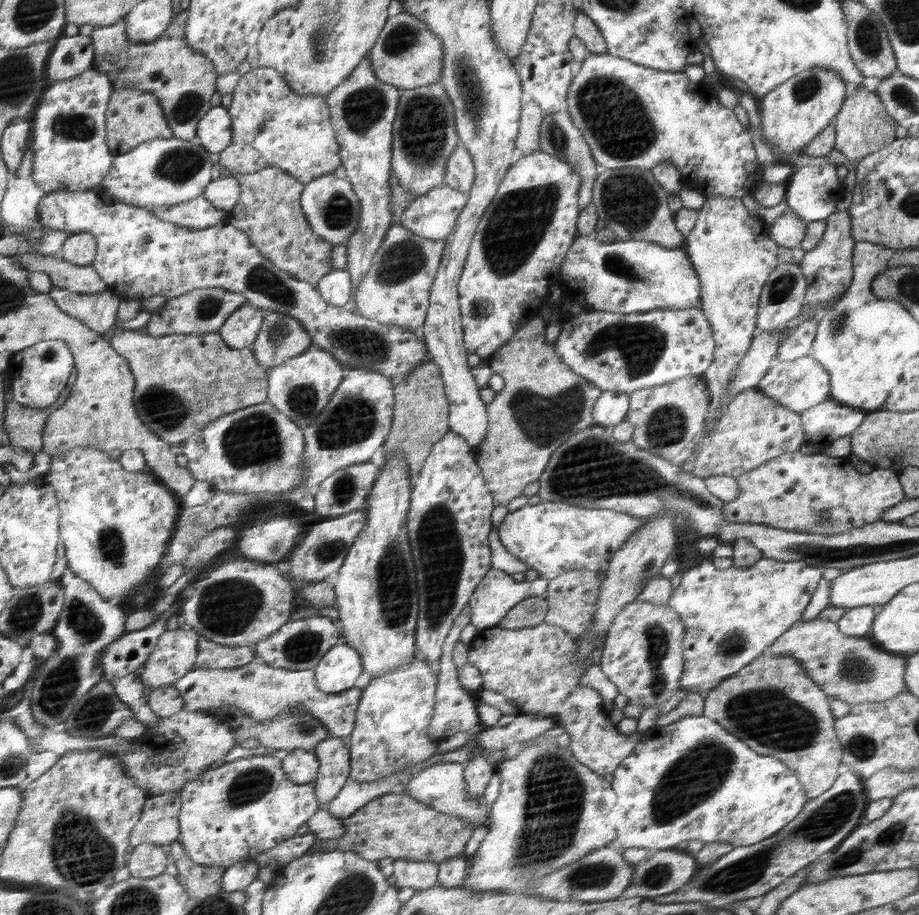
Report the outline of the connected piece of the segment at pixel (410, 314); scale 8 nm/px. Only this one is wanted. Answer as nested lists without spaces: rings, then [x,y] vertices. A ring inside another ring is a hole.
[[[393,225],[372,258],[372,266],[354,296],[352,310],[366,318],[416,329],[425,322],[429,307],[431,286],[439,274],[446,243],[443,240],[422,238],[401,225]]]

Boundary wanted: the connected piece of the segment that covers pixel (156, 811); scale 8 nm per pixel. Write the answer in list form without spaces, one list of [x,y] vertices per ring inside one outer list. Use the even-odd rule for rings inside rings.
[[[182,792],[151,796],[146,802],[142,821],[132,834],[132,846],[136,848],[147,842],[172,844],[174,841],[178,841],[181,835],[179,817],[182,809]]]

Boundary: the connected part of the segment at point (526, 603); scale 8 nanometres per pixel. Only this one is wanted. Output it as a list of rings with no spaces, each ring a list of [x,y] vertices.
[[[544,596],[530,597],[511,608],[497,626],[510,630],[534,627],[543,623],[547,612],[548,603]]]

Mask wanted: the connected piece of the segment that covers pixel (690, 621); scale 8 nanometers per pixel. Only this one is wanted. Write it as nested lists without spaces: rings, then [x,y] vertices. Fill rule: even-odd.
[[[708,558],[695,568],[691,567],[683,572],[681,582],[672,591],[671,600],[667,604],[678,612],[686,626],[686,636],[682,641],[684,670],[680,677],[680,688],[707,694],[712,688],[719,686],[720,682],[758,660],[768,646],[801,620],[819,588],[824,570],[822,566],[811,566],[806,562],[779,562],[772,558],[763,558],[746,568],[720,570]]]

